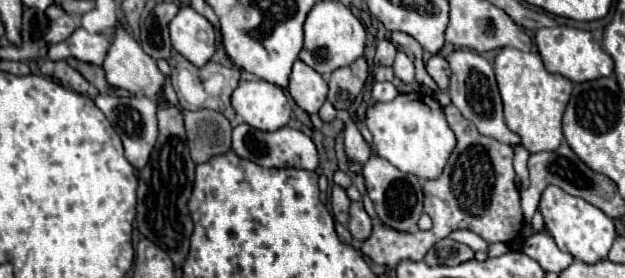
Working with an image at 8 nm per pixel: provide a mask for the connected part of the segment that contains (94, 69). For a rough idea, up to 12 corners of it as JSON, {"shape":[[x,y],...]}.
{"shape":[[69,62],[75,70],[85,76],[101,94],[107,92],[105,72],[101,66]]}

